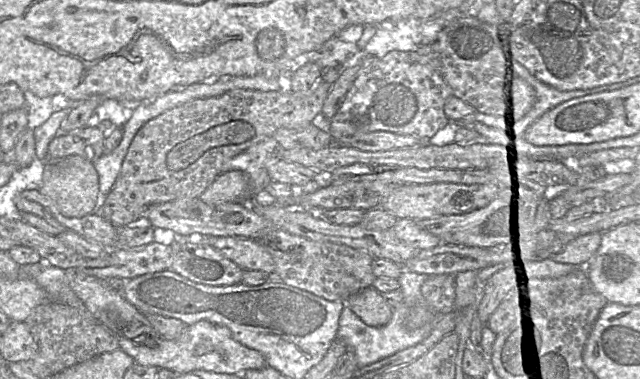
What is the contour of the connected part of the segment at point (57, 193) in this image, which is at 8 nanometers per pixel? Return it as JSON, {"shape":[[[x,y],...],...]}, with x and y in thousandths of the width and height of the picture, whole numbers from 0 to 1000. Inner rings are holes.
{"shape":[[[109,409],[86,427],[73,427],[63,501],[77,520],[105,573],[130,573],[148,557],[156,541],[153,456],[142,425],[122,409]]]}

